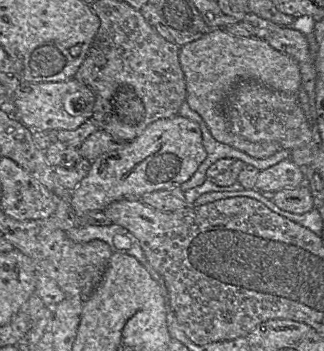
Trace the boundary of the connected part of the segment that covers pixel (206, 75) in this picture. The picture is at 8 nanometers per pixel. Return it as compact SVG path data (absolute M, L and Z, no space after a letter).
M214 28L180 47L179 62L185 76L186 102L202 117L214 139L257 159L266 159L281 150L276 142L251 142L233 133L224 114L224 98L240 79L251 79L274 90L297 95L301 73L295 59L274 49L264 39L235 36L224 28Z

